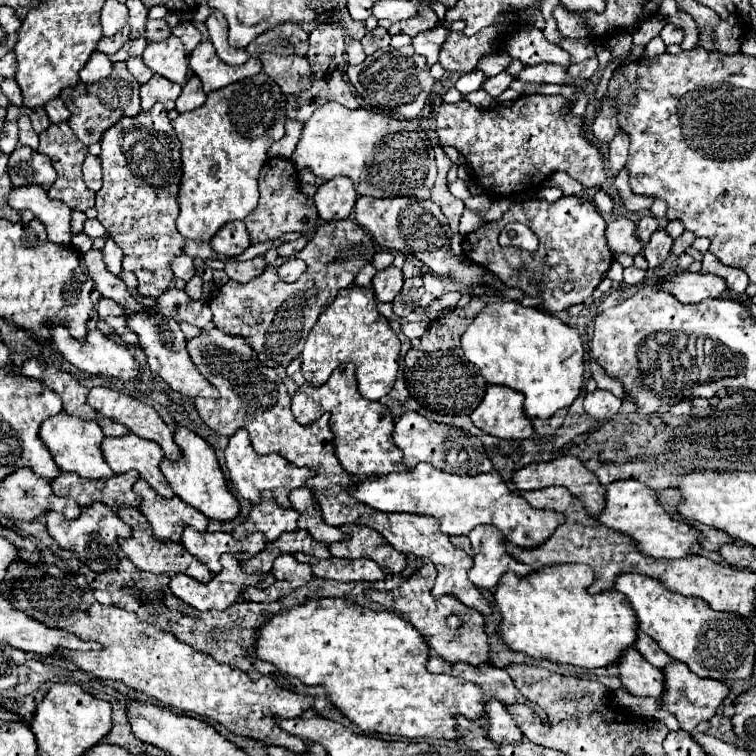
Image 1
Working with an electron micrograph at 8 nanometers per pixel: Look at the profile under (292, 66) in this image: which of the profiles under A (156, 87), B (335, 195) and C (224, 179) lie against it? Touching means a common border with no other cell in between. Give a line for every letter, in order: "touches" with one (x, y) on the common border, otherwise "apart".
A: apart
B: apart
C: touches (274, 81)

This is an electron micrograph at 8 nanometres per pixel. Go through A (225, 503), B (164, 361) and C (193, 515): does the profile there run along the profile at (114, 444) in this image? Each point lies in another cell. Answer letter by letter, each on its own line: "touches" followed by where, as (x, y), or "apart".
A: touches (166, 478)
B: apart
C: touches (156, 491)

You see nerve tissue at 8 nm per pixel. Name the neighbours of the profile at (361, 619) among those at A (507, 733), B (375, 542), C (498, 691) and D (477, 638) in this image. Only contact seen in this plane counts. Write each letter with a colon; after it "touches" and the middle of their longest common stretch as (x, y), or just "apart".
A: touches (486, 711)
B: apart
C: touches (458, 677)
D: touches (410, 623)

